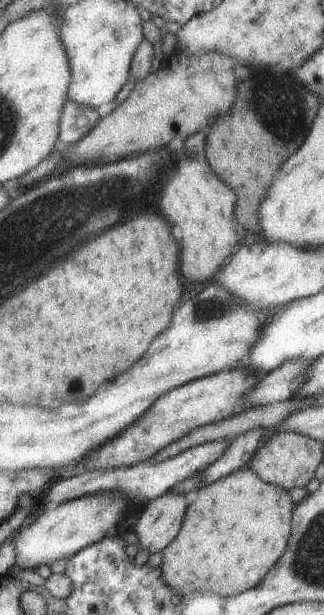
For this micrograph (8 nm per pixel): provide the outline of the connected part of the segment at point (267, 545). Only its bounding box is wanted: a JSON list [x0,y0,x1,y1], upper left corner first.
[159,467,293,597]

